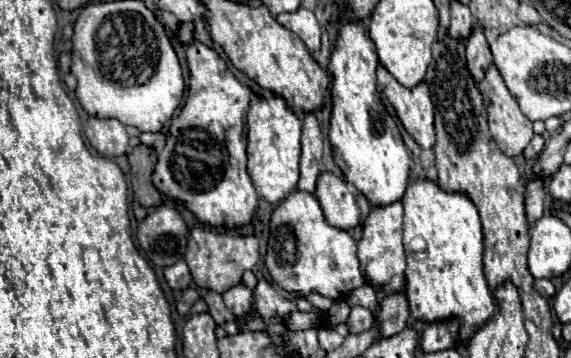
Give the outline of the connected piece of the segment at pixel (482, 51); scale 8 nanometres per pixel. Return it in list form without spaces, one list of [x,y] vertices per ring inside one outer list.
[[[473,30],[473,34],[467,38],[467,68],[477,84],[485,78],[485,72],[489,70],[491,62],[493,62],[491,50],[485,42],[483,32]]]

